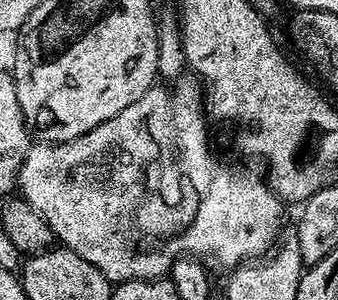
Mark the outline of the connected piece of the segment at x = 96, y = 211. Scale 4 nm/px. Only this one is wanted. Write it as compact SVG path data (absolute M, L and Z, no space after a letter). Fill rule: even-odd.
M177 80L173 84L177 85L173 87L172 93L168 89L160 89L161 87L149 89L146 95L142 95L142 99L118 111L114 119L106 119L98 127L86 131L86 135L78 135L78 139L65 141L62 145L29 144L28 153L20 168L19 192L28 205L34 207L34 211L38 211L42 219L46 219L46 223L52 228L53 238L61 246L73 249L75 253L82 255L86 263L94 263L94 267L98 267L98 271L102 271L102 275L106 275L113 283L163 278L171 270L172 264L185 255L199 257L208 263L213 261L218 268L231 271L253 259L263 258L277 244L276 236L280 233L280 220L283 219L284 209L286 209L285 202L280 200L267 180L260 178L259 181L254 174L247 173L244 169L231 169L212 154L212 149L208 146L207 127L209 126L206 124L206 113L202 108L201 86L195 80L192 80L193 82L184 80Z

